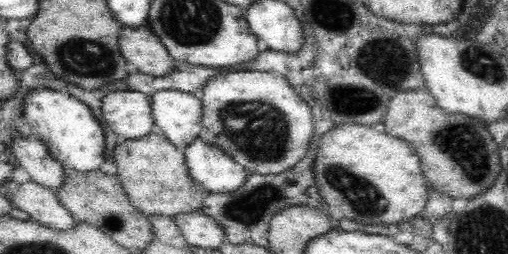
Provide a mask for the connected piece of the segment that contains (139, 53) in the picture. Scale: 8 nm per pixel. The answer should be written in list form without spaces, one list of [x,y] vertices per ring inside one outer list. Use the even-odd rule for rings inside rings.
[[[122,26],[118,37],[119,53],[132,70],[154,75],[166,76],[173,72],[173,58],[148,27],[128,28]]]

